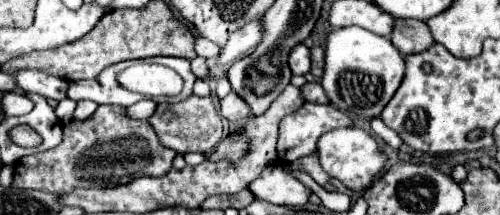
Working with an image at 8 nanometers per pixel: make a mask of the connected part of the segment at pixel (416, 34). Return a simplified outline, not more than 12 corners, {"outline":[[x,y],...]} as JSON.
{"outline":[[396,21],[390,41],[402,55],[434,43],[424,21]]}

